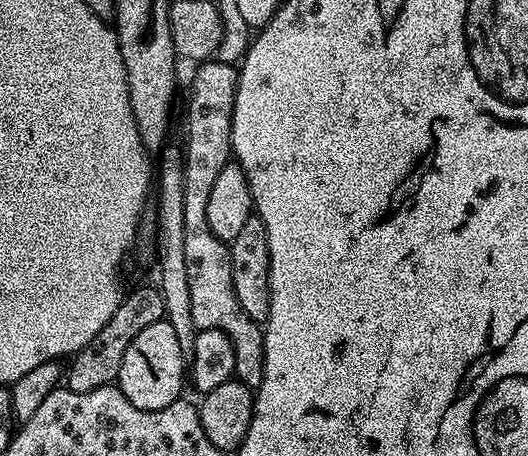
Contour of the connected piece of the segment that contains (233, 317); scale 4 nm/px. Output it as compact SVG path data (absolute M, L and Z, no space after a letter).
M208 59L198 66L191 77L191 94L187 97L187 145L183 158L185 171L185 272L189 275L190 310L198 330L216 329L229 335L233 343L235 377L245 387L257 390L265 375L263 330L260 322L249 319L237 303L233 291L231 251L228 242L222 241L210 230L206 208L213 183L221 169L232 160L231 124L239 75L234 64Z

